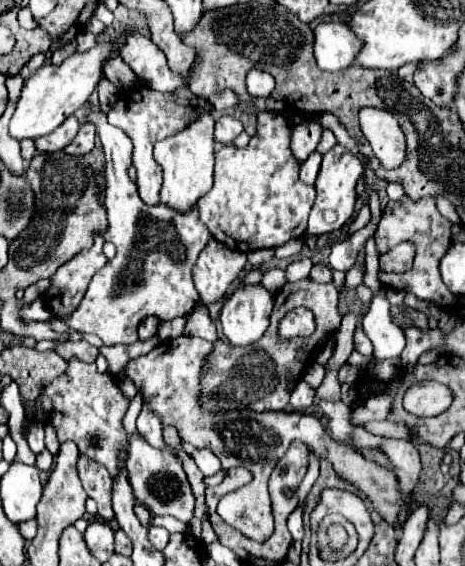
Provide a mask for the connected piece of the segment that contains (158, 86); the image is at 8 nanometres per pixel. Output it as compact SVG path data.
M141 32L127 34L127 44L121 50L121 58L151 90L165 92L183 84L181 76L169 70L163 52L153 44L151 38L143 36Z

